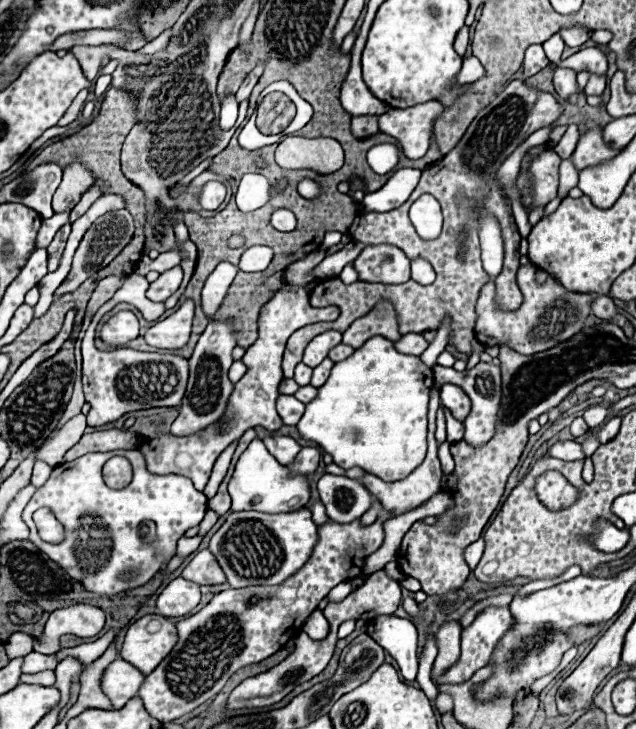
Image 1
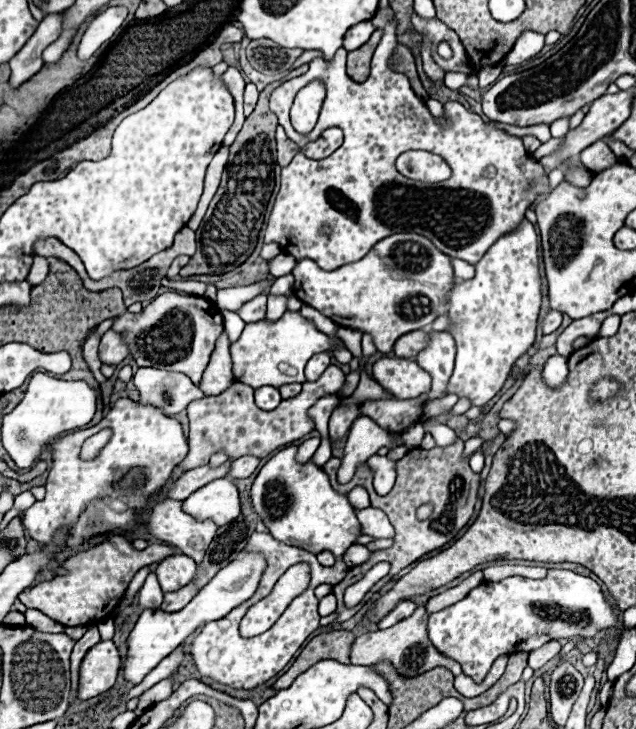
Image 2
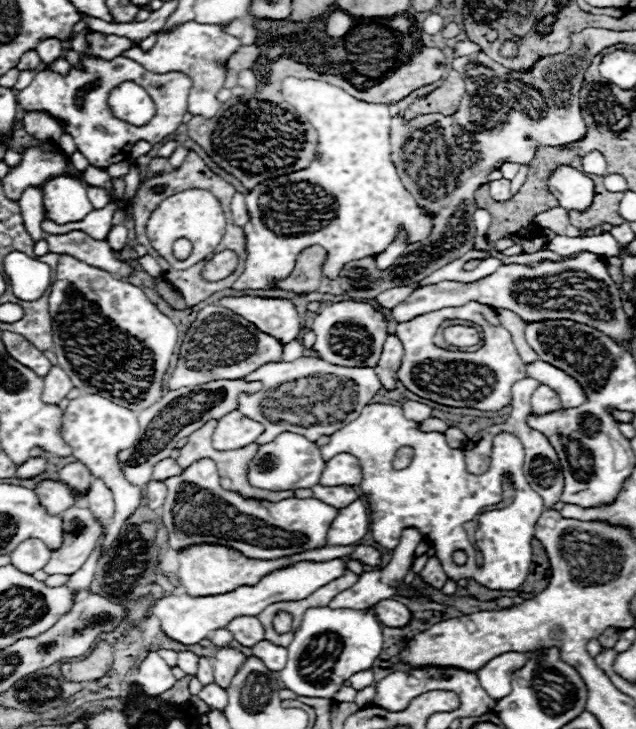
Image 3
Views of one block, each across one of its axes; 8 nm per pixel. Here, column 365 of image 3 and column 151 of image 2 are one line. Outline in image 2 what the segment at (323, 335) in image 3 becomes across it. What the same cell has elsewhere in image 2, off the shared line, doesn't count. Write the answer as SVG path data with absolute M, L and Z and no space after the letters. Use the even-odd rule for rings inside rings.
M166 292L156 296L138 314L126 312L118 316L112 324L112 330L122 334L122 340L128 346L128 356L132 356L138 366L152 364L152 368L184 372L194 384L200 384L216 338L222 334L224 326L220 310L208 298Z

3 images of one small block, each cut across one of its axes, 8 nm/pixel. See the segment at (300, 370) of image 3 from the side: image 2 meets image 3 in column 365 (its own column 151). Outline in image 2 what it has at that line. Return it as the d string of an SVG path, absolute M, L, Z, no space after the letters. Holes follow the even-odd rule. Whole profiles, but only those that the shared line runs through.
M138 368L132 382L140 392L136 404L150 404L160 412L166 412L166 416L174 416L186 410L192 400L204 398L202 390L180 372Z

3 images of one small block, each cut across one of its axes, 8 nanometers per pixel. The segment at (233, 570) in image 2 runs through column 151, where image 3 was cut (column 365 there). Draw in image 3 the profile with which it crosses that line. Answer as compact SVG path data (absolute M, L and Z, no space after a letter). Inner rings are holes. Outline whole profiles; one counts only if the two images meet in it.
M308 608L288 650L288 664L280 682L298 696L332 700L340 686L356 672L370 670L382 652L382 624L372 610Z

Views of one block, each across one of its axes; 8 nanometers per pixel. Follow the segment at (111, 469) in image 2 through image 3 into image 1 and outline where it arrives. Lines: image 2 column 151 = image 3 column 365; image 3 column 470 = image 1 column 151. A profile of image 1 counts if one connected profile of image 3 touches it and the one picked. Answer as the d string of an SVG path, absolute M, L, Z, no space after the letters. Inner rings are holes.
M112 450L112 452L90 452L72 462L66 462L66 470L54 468L48 482L36 490L28 506L22 512L24 522L30 528L30 540L46 552L60 568L64 568L74 580L82 582L94 594L110 596L130 588L138 588L150 582L160 566L176 554L178 538L192 526L200 524L208 510L208 498L192 486L192 480L180 474L150 474L144 468L144 456L136 450ZM112 456L126 456L132 462L134 478L122 490L112 490L102 480L100 464ZM36 508L50 508L66 528L66 540L60 544L46 544L40 540L32 522ZM144 522L156 522L156 538L148 542L140 536ZM160 552L160 556L156 556ZM128 570L136 576L124 576ZM88 574L88 576L86 576Z

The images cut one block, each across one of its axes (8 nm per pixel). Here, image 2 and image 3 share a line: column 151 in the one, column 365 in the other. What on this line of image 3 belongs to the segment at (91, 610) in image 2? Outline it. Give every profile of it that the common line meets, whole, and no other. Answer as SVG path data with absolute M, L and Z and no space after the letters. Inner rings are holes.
M360 544L360 546L350 554L350 558L352 558L352 560L358 560L358 562L362 562L362 564L368 564L368 566L378 566L382 554L380 554L376 548L372 548L372 546Z

